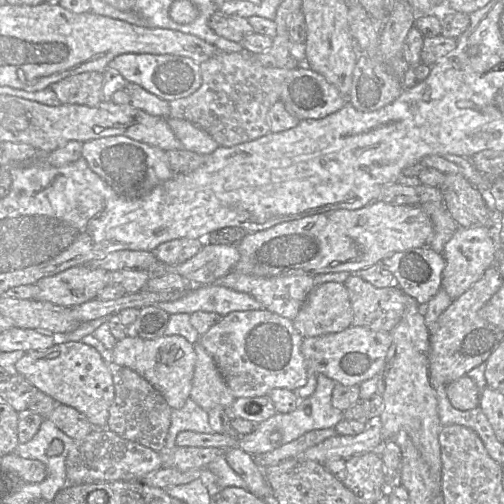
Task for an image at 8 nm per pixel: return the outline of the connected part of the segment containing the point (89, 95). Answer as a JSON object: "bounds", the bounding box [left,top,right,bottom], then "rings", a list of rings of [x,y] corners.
{"bounds":[50,72,103,107],"rings":[[[82,72],[53,83],[50,88],[61,104],[94,107],[103,101],[103,72]]]}

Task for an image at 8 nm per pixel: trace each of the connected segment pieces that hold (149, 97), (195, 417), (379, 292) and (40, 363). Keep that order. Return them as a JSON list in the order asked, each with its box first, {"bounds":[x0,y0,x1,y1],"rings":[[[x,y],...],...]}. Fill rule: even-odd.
[{"bounds":[111,82,169,117],"rings":[[[128,82],[123,88],[112,95],[111,101],[115,104],[140,109],[153,116],[169,117],[169,102],[148,92],[136,83]]]},{"bounds":[165,398,215,450],"rings":[[[189,398],[180,409],[172,409],[171,425],[166,438],[165,450],[176,446],[176,438],[180,432],[193,431],[198,433],[215,433],[209,424],[208,413],[194,400]]]},{"bounds":[344,274,416,332],"rings":[[[351,274],[344,282],[344,285],[348,290],[352,307],[352,326],[390,332],[407,312],[411,302],[416,301],[396,284],[385,288],[377,288],[357,274]]]},{"bounds":[16,341,115,429],"rings":[[[68,341],[68,342],[58,342],[57,344],[54,344],[52,347],[46,350],[33,350],[24,352],[25,352],[24,356],[16,362],[16,369],[20,375],[24,376],[38,390],[52,397],[57,403],[71,406],[78,410],[79,412],[81,412],[82,414],[84,414],[91,422],[91,424],[95,426],[96,429],[107,428],[107,422],[109,418],[109,408],[115,397],[115,387],[113,383],[113,376],[108,367],[108,364],[105,362],[101,354],[94,347],[87,345],[82,341]]]}]

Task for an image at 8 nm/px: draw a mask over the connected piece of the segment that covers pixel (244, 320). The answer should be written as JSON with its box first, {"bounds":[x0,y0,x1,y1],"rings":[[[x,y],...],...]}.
{"bounds":[199,309,308,398],"rings":[[[266,309],[234,311],[202,334],[199,343],[212,356],[215,364],[235,398],[266,396],[274,388],[291,391],[307,383],[308,373],[301,352],[303,337],[295,329],[292,320]]]}

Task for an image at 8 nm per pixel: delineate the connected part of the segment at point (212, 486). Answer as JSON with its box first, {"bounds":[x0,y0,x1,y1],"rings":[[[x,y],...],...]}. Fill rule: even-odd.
{"bounds":[200,454,248,497],"rings":[[[224,454],[216,457],[200,476],[211,497],[226,487],[248,489],[246,482],[228,464]]]}

